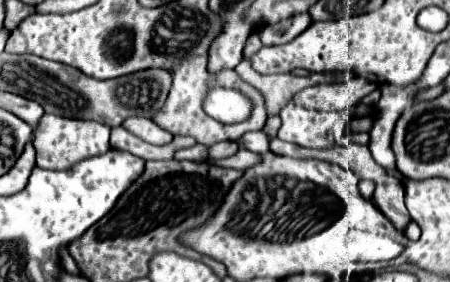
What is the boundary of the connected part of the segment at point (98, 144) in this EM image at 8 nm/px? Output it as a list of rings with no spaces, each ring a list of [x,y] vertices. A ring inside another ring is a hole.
[[[44,114],[34,128],[34,148],[36,164],[40,168],[51,170],[68,170],[86,158],[106,154],[110,150],[110,128],[92,120],[62,118],[56,114]]]

